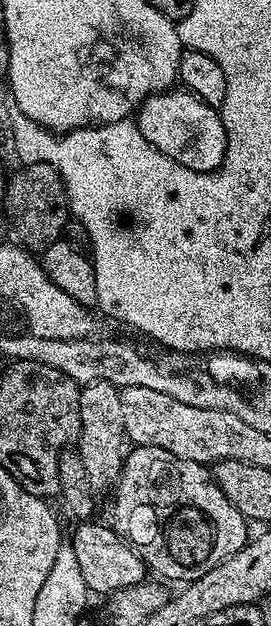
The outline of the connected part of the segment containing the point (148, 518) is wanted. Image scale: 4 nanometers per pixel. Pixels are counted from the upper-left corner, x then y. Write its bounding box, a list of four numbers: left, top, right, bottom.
[113,446,249,581]

